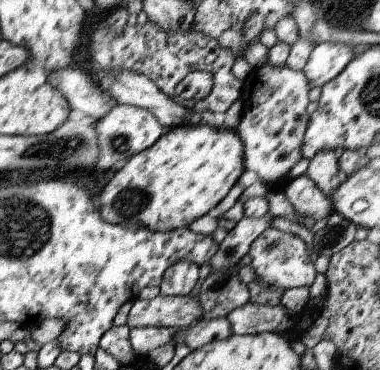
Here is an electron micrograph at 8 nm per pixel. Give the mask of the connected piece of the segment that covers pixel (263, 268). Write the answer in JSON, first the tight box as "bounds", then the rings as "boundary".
{"bounds":[249,228,317,290],"boundary":[[[268,228],[251,244],[249,256],[251,268],[263,283],[289,290],[290,288],[307,287],[314,282],[317,275],[314,265],[314,254],[308,252],[306,244],[299,236],[287,234],[277,229]]]}

